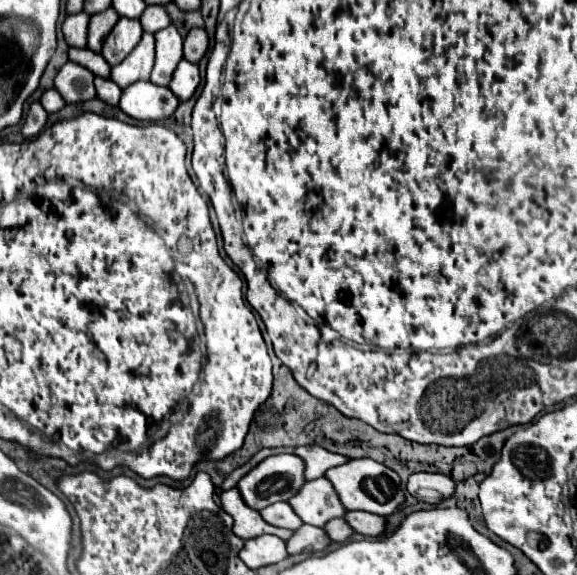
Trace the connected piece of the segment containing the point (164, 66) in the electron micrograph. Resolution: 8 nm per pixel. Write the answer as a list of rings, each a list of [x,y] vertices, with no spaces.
[[[169,25],[155,33],[155,65],[149,81],[155,85],[169,85],[173,69],[183,59],[183,39],[179,31]]]

